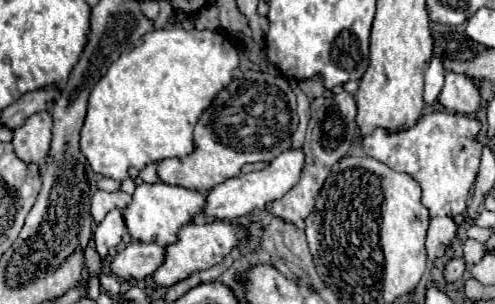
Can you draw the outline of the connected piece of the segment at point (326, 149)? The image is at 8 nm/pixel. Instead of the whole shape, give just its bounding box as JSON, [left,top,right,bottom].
[267,92,357,224]

